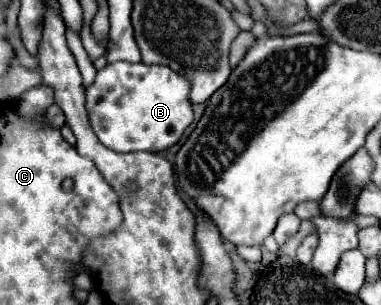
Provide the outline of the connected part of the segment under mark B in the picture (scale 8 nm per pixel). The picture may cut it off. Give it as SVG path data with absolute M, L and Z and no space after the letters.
M116 61L98 71L96 81L86 91L88 121L100 139L112 151L164 151L180 141L192 123L192 103L188 101L190 83L164 65L144 65Z

